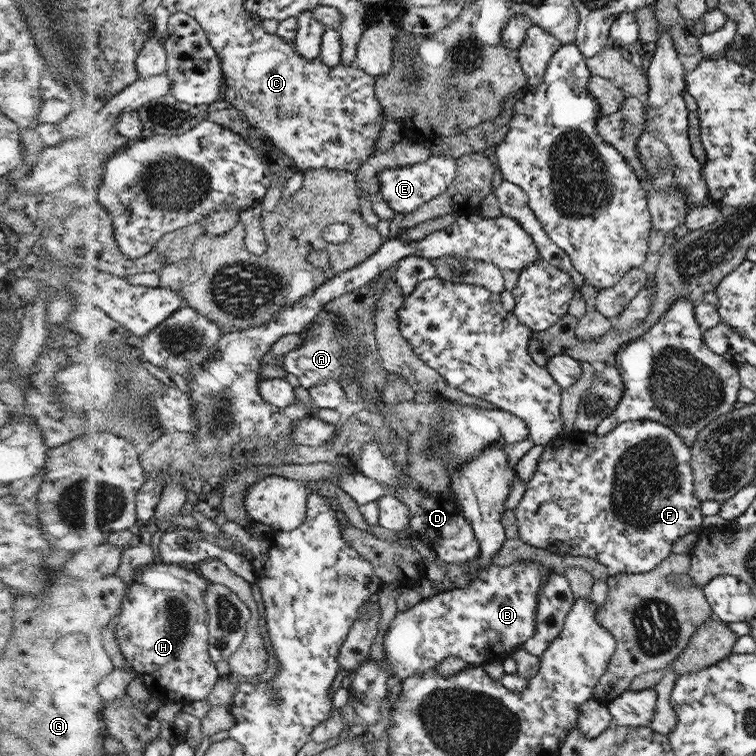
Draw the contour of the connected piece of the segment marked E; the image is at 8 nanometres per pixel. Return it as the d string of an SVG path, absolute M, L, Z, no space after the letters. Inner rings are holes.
M430 156L428 161L402 168L388 168L378 172L379 198L385 200L388 206L400 217L414 213L422 205L445 192L457 178L457 159L452 156Z

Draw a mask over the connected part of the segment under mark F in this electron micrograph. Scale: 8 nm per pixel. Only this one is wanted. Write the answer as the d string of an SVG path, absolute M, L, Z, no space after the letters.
M641 420L622 422L612 432L598 436L594 432L584 433L570 431L563 436L556 437L545 445L545 451L540 455L535 473L527 483L523 499L514 508L518 535L527 545L544 549L554 554L572 555L573 557L588 557L602 563L612 575L644 574L661 564L669 557L675 542L685 534L699 528L705 515L701 511L701 500L693 493L692 450L685 440L672 428L664 423Z

